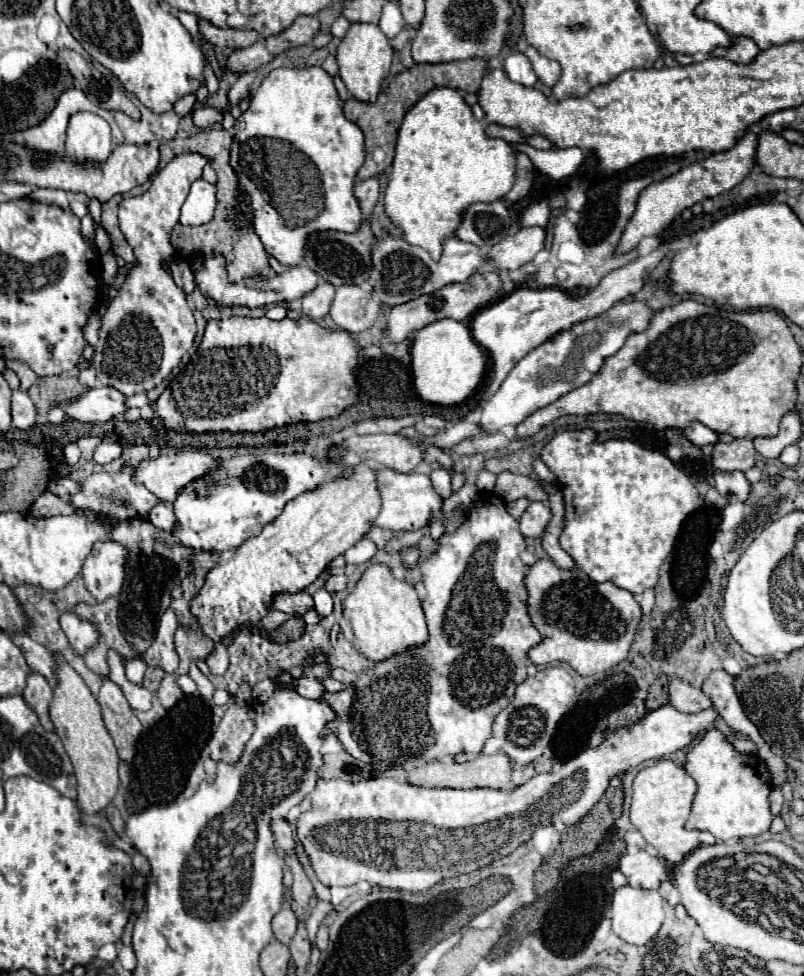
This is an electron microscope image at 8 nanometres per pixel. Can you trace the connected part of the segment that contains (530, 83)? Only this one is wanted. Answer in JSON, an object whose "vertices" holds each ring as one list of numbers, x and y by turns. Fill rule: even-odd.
{"vertices":[[512,51,506,57,506,61,504,61,504,73,506,73,506,77,510,81,514,81,518,85,524,85,524,87,534,87,534,83,536,83,536,73,532,69,532,63,520,51]]}

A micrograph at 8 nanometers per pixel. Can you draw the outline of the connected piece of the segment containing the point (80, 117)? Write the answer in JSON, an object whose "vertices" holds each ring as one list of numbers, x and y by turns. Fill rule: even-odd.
{"vertices":[[94,113,72,115,66,135,66,157,72,163,104,163,110,153,110,125]]}

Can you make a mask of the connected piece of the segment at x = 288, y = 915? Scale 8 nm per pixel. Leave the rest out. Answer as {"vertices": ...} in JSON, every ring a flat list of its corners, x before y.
{"vertices":[[284,907,274,919,272,919,272,929,274,929,274,937,288,945,290,939,294,937,294,931,296,931,296,925,298,925,298,919,294,915,294,911,290,907]]}

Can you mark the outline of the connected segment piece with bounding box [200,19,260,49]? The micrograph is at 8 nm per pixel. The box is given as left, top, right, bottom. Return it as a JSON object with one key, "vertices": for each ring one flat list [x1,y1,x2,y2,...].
{"vertices":[[202,19,200,21,200,33,218,49,242,49,242,47,250,47,252,43,256,43,260,39,260,35,252,29,220,29,214,27,210,21]]}

